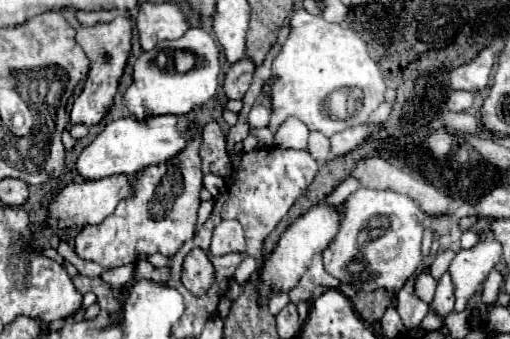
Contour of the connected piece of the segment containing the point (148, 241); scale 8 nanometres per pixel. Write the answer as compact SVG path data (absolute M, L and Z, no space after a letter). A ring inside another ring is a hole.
M191 120L189 122L189 134L191 140L187 146L171 160L155 166L147 166L135 174L135 186L133 186L133 196L127 200L121 200L111 216L107 216L101 224L95 226L85 226L77 238L75 238L75 252L83 260L91 260L101 264L105 270L131 264L139 254L155 254L161 252L163 256L175 256L177 250L193 238L195 226L197 226L197 210L199 210L199 192L203 188L203 170L201 170L201 158L199 158L199 148L201 148L201 130L199 126Z

